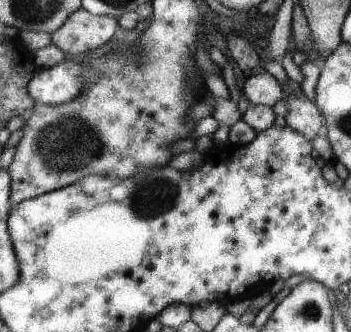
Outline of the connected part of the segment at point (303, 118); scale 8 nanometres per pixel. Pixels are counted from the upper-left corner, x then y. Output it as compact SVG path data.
M302 92L294 98L284 96L283 101L288 106L285 116L286 126L299 132L309 141L312 140L316 136L318 128L323 125L323 116L316 105Z

